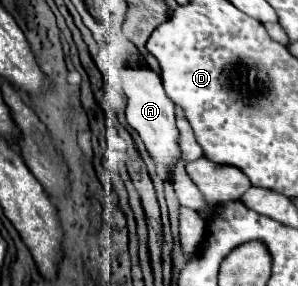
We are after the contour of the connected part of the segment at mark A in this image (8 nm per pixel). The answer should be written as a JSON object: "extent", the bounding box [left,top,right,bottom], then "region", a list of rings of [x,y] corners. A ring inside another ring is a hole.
{"extent":[121,66,179,172],"region":[[[123,66],[121,68],[123,92],[127,96],[127,122],[139,132],[149,154],[157,166],[167,168],[169,172],[179,164],[179,130],[175,126],[175,104],[167,98],[161,78],[149,66]]]}

